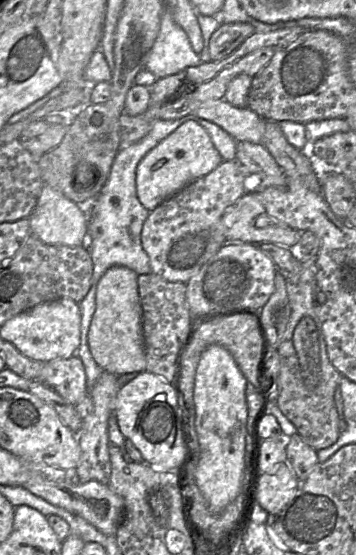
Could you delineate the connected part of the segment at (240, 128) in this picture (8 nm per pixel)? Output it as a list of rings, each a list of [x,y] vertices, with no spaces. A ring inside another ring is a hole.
[[[225,99],[209,100],[192,114],[220,126],[237,142],[262,143],[266,120],[247,107],[234,107]]]

